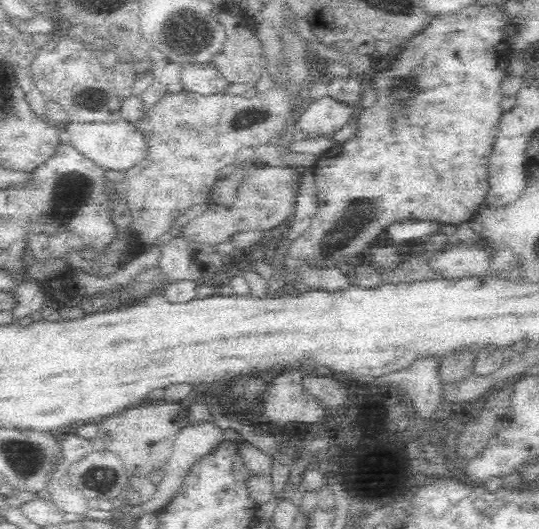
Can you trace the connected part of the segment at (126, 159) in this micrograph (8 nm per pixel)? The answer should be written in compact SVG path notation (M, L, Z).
M118 118L114 122L93 122L79 124L70 122L63 129L63 135L77 147L87 158L101 166L107 173L123 173L143 162L149 154L149 142L145 135L139 131L138 126L133 126L132 121Z

